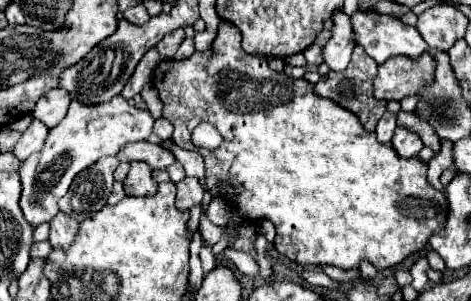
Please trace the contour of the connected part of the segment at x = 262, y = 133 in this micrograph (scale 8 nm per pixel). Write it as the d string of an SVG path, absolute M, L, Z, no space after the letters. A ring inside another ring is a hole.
M226 20L220 22L218 36L216 36L214 44L206 52L196 52L188 60L168 60L168 62L158 64L158 68L154 70L154 86L156 86L158 94L160 94L162 104L164 104L164 118L174 124L174 134L172 134L174 144L184 148L184 150L200 150L200 154L204 158L204 164L206 164L206 184L212 190L212 194L214 196L218 194L218 188L216 188L218 180L224 180L224 182L234 184L234 186L242 184L244 192L236 200L236 206L238 206L242 218L246 222L258 222L262 218L272 220L274 226L276 226L274 248L282 256L286 256L288 260L292 260L296 264L314 264L314 266L332 264L332 266L340 266L340 268L348 270L348 268L360 268L360 262L366 260L378 270L392 268L392 266L404 262L408 256L424 250L430 244L430 238L434 234L438 234L440 230L444 230L444 226L446 226L446 218L448 218L448 210L450 210L448 208L448 200L446 200L444 192L440 192L434 186L430 186L430 182L426 178L426 172L428 172L428 164L426 162L422 162L418 156L414 156L414 158L398 156L398 152L394 150L392 144L382 144L382 142L378 142L374 132L366 132L356 114L352 114L350 110L338 106L336 102L330 102L328 98L318 98L312 92L312 84L308 84L304 78L294 80L294 78L290 78L284 72L274 72L268 66L266 58L258 58L258 56L246 54L242 50L242 46L240 46L240 30L234 24L226 22ZM200 122L210 122L220 132L222 144L216 150L196 148L190 142L192 130Z

